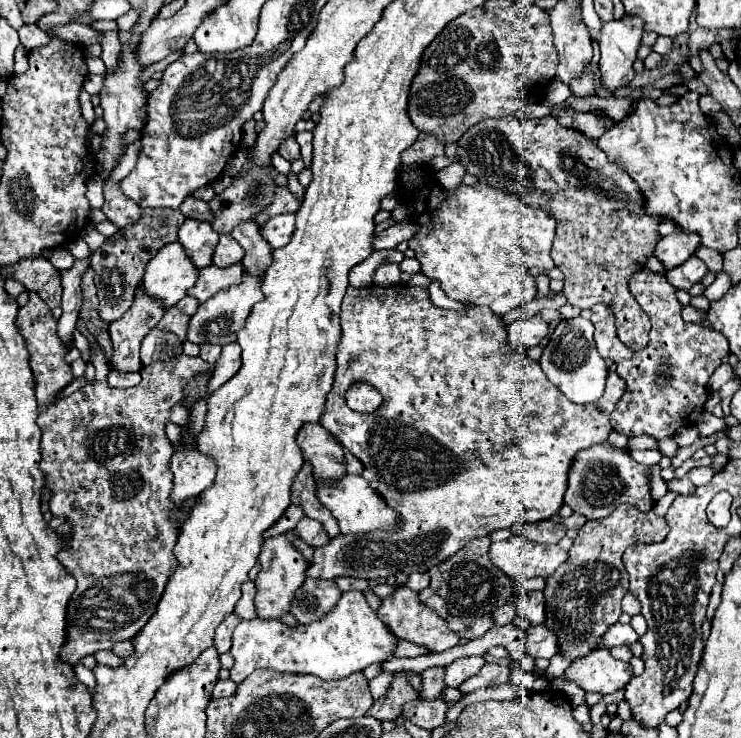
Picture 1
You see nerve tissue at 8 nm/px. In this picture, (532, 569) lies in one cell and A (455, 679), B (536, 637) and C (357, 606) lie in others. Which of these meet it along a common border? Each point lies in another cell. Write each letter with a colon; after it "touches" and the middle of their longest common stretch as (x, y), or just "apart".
A: apart
B: apart
C: apart

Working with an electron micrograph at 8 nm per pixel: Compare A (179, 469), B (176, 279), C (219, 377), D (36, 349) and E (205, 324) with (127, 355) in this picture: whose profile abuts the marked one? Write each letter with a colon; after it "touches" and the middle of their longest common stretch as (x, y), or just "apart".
A: apart
B: touches (152, 297)
C: apart
D: apart
E: apart

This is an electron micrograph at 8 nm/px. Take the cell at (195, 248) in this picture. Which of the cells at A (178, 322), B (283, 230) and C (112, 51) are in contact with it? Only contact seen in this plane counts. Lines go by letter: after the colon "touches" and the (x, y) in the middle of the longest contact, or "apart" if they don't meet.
A: apart
B: apart
C: apart

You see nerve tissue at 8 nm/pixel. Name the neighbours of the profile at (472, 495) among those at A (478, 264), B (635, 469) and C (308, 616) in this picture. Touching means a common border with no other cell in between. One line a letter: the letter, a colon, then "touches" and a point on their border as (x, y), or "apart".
A: touches (488, 307)
B: touches (571, 465)
C: touches (320, 578)

